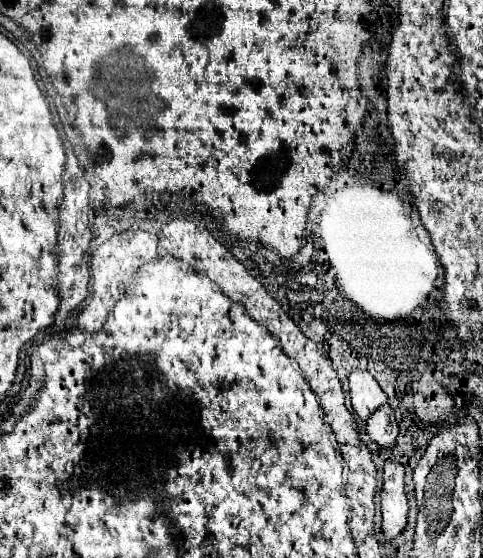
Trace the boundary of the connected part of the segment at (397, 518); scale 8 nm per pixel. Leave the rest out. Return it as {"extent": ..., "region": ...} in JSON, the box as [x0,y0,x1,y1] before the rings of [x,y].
{"extent":[381,460,409,538],"region":[[[387,460],[383,466],[383,492],[381,492],[381,514],[383,514],[383,534],[387,538],[397,538],[407,524],[409,500],[405,492],[405,468]]]}

